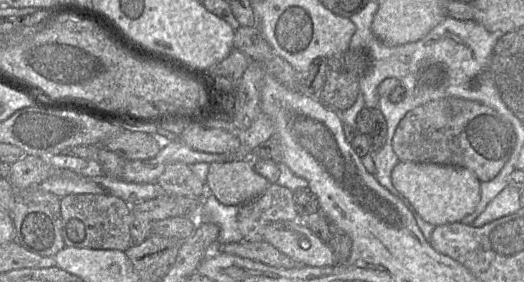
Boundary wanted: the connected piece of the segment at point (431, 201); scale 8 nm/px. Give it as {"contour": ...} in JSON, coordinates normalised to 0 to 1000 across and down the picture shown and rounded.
{"contour":[[[761,571],[746,610],[746,642],[803,773],[830,805],[878,787],[916,713],[918,642],[885,592]]]}

